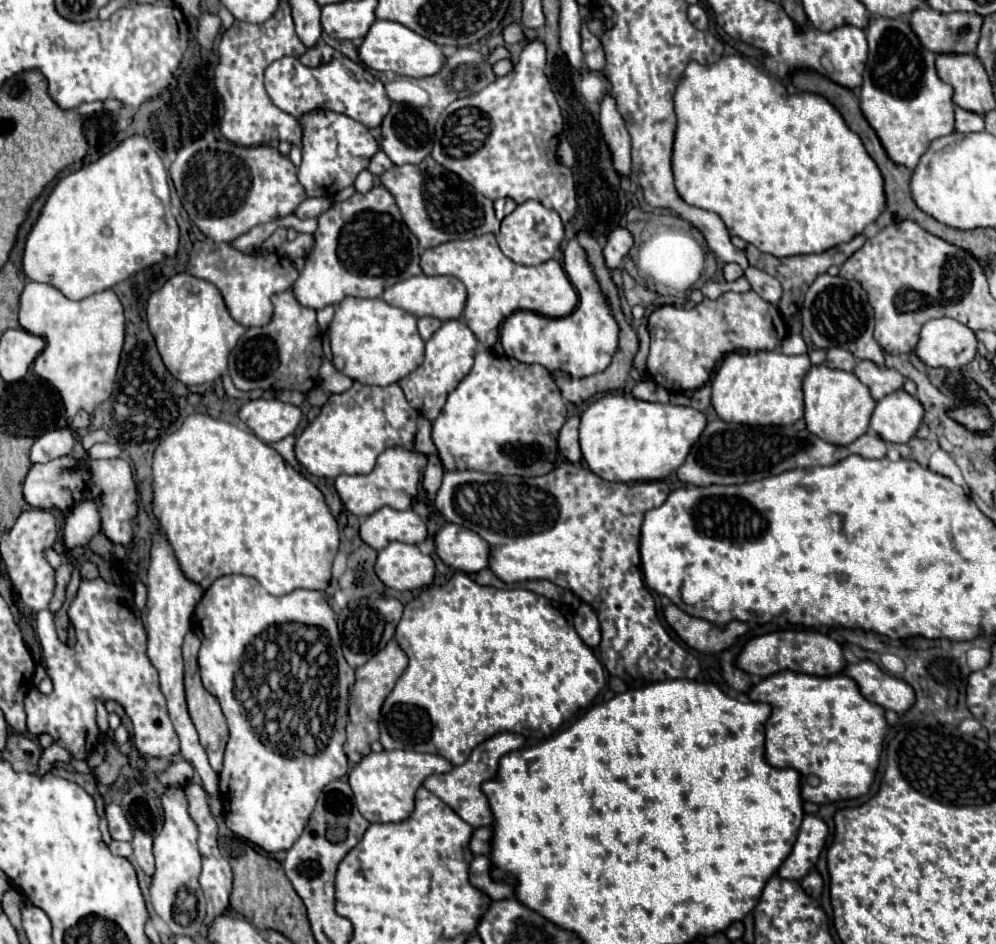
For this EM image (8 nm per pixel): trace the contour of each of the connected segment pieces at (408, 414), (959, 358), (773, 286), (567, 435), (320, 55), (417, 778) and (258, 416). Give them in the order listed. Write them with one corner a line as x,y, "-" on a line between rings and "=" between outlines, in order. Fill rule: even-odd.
355,382
347,392
331,396
329,402
321,408
321,414
303,428
303,432
295,440
295,458
297,462
309,470
313,476
321,478
337,478
339,474
369,474
375,466
377,456
393,446
411,446
415,438
415,420
417,412
405,400
399,384
381,386
365,386
=
933,318
921,328
915,356
931,368
965,368
977,356
977,338
953,318
=
749,266
749,268
745,270
745,278
749,280
751,288
753,288
763,300
767,300
767,302
771,302
771,304
777,304
777,302
779,302
779,298
781,298
781,284
779,284
777,278
771,278
767,272
763,272
763,270
759,270
759,268
753,268
753,266
=
579,416
567,418
563,428
559,430
557,444
559,444
559,454
567,458
569,462
581,462
581,450
579,450
579,438
577,438
577,426
579,426
=
321,40
321,42
317,42
315,48
309,48
299,60
307,68
319,68
319,66
331,62
333,60
333,54
335,54
335,50
=
383,750
367,754
351,772
349,786
355,794
361,816
367,822
401,822
413,810
415,790
431,774
445,774
453,766
437,754
421,754
413,750
=
249,400
241,406
239,418
267,444
279,442
281,438
295,434
301,422
301,410
293,404
285,404
279,400

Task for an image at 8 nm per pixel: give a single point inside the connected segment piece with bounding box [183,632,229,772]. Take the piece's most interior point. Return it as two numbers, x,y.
204,711

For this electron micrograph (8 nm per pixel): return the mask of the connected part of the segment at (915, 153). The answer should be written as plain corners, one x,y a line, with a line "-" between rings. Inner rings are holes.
905,16
871,20
865,34
869,42
869,58
859,96
861,112
881,140
887,156
895,164
915,168
931,140
955,130
953,90
939,80
935,72
935,54
923,50

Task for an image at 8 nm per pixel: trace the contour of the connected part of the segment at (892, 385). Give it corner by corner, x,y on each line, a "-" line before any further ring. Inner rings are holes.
859,362
853,370
853,374
869,388
871,398
873,400
881,400
883,396
899,390
905,382
905,378
893,370
893,368
885,368
885,366
875,366
873,362

